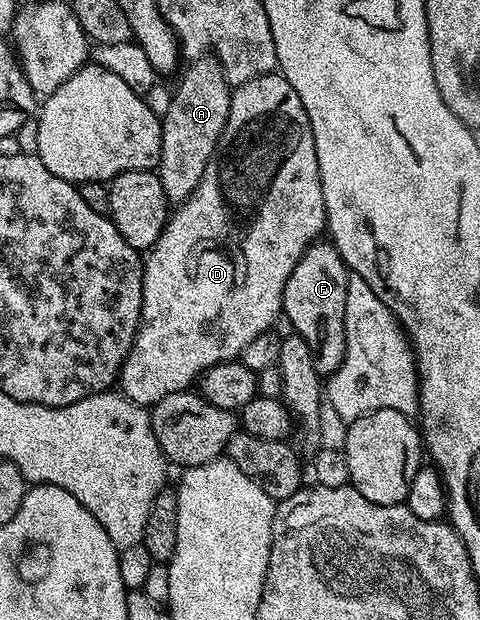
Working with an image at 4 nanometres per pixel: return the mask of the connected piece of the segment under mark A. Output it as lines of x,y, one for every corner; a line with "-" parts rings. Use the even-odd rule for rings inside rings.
207,53
193,58
187,65
189,67
183,70
185,73
180,85
174,89
168,113
161,118
162,151
156,168
169,202
176,205
188,200
205,174
232,102
232,87
215,57

